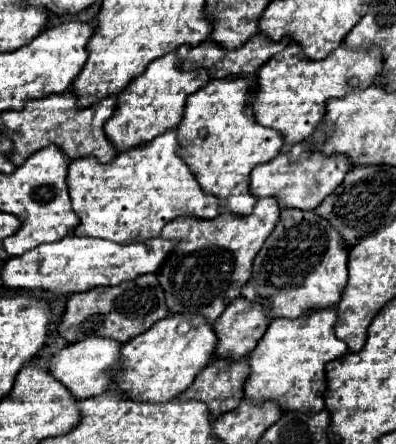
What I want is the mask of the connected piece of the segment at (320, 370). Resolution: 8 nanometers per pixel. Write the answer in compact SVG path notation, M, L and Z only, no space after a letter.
M332 306L306 312L296 320L272 320L266 336L248 354L250 378L246 382L244 396L252 402L274 400L282 410L320 412L324 408L326 364L348 352L348 346L334 334L336 322L338 314Z

